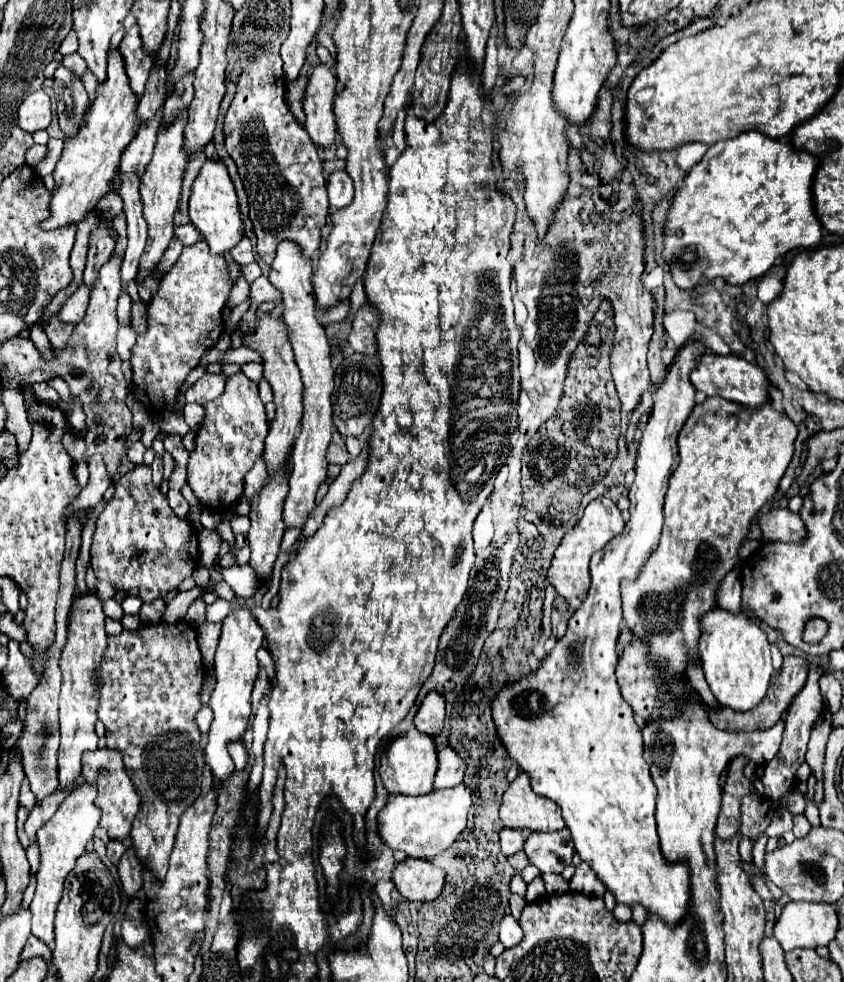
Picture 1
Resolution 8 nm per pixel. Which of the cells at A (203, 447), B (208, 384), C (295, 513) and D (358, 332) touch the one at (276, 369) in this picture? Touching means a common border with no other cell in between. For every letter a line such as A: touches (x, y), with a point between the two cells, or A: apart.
A: touches (265, 438)
B: apart
C: touches (300, 381)
D: apart

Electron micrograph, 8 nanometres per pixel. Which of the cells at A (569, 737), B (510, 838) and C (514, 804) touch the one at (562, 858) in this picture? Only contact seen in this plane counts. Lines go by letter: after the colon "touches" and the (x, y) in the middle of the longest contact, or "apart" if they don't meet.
A: touches (571, 838)
B: touches (525, 840)
C: touches (548, 831)

